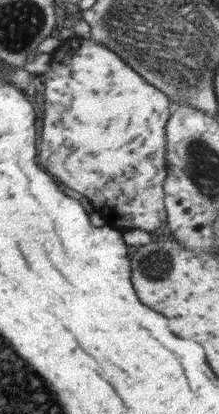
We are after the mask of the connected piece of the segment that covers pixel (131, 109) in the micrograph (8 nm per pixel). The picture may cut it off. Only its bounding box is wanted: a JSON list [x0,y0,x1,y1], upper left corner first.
[38,36,172,233]

